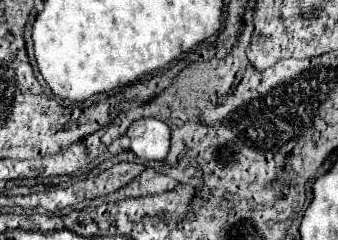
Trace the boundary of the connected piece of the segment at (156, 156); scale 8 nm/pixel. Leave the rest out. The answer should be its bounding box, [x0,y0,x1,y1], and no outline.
[127,119,171,161]

